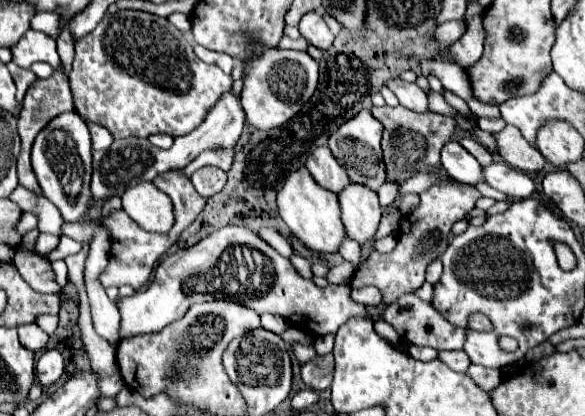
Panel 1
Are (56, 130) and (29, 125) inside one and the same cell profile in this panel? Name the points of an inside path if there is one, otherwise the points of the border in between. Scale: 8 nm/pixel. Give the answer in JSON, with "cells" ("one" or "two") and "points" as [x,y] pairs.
{"cells":"two","points":[[43,195],[42,187],[32,168],[31,157],[34,140],[48,125],[50,120],[59,116],[62,112],[71,112],[74,109]]}

